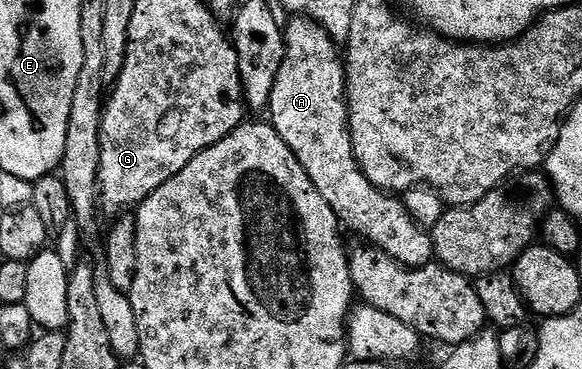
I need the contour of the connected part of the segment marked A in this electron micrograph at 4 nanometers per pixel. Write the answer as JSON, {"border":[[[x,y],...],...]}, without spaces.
{"border":[[[294,16],[289,21],[290,26],[288,22],[284,30],[284,60],[280,64],[280,72],[276,76],[268,107],[269,125],[274,127],[280,140],[288,144],[296,160],[300,160],[300,168],[308,172],[308,180],[316,184],[316,192],[320,192],[320,196],[328,200],[332,212],[347,231],[350,229],[352,233],[359,234],[363,243],[382,250],[408,270],[419,270],[422,266],[431,265],[435,257],[429,233],[408,216],[408,208],[402,203],[401,197],[376,188],[368,180],[368,176],[364,176],[358,157],[354,155],[350,135],[350,113],[346,108],[346,67],[339,43],[330,38],[328,32],[324,32],[324,28],[320,28],[320,24],[316,24],[310,18]]]}

